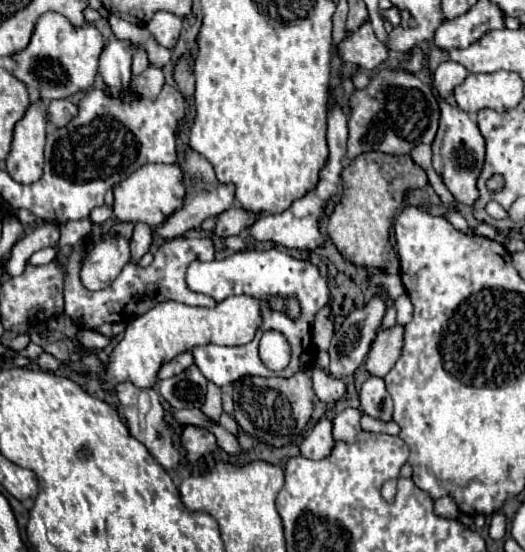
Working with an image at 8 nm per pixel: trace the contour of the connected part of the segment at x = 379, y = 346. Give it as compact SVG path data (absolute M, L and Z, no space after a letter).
M400 325L378 333L366 357L366 369L370 375L384 377L394 367L402 351L402 339L404 339L404 329Z

